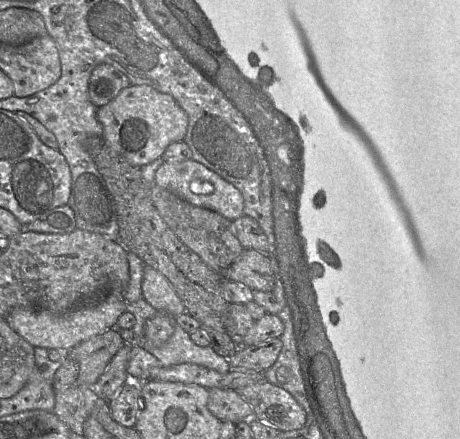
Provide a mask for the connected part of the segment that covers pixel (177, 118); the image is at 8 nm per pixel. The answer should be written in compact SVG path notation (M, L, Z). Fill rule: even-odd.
M147 85L124 88L111 102L98 108L97 119L103 126L106 146L137 167L160 158L171 143L183 141L188 128L188 115L176 100Z

